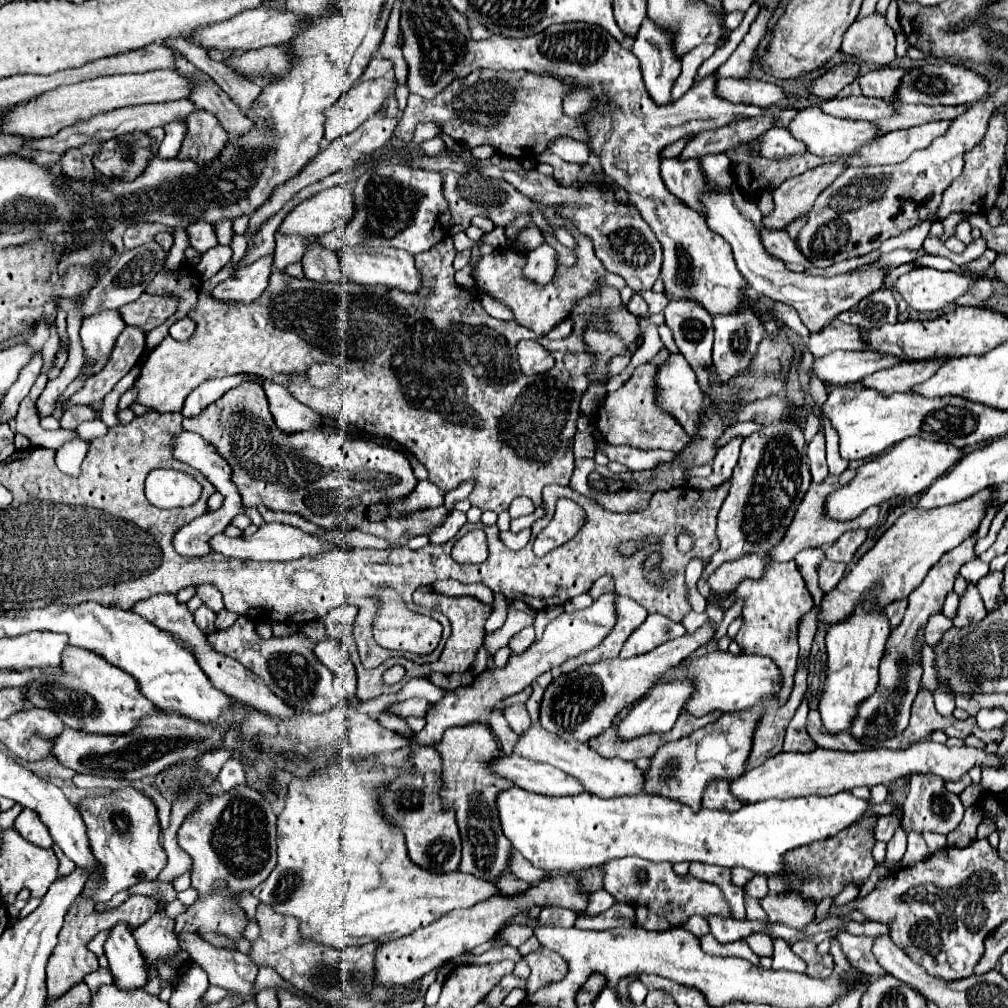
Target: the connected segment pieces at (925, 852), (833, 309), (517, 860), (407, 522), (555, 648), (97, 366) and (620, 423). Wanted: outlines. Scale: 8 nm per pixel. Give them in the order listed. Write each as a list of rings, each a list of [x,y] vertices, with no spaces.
[[[909,832],[907,852],[905,852],[903,860],[901,860],[901,866],[903,866],[903,868],[907,868],[907,866],[913,866],[915,862],[921,862],[921,860],[925,860],[929,854],[931,854],[931,852],[929,852],[929,848],[927,848],[927,844],[925,844],[923,836],[921,836],[921,834],[917,834],[917,832]]]
[[[709,154],[709,156],[699,156],[697,162],[699,162],[699,168],[703,170],[705,182],[709,186],[709,190],[699,196],[699,202],[701,202],[703,212],[705,212],[707,226],[731,244],[735,264],[737,264],[739,272],[745,276],[745,280],[749,280],[751,290],[765,296],[769,302],[781,302],[781,304],[793,306],[797,310],[801,322],[811,332],[815,332],[817,328],[823,328],[837,314],[851,310],[863,298],[867,298],[875,290],[883,288],[883,280],[889,272],[877,270],[877,268],[851,270],[851,272],[831,276],[831,278],[829,276],[813,276],[813,274],[807,274],[807,272],[803,272],[803,274],[789,272],[779,258],[771,256],[765,250],[757,226],[737,210],[737,206],[733,202],[733,194],[731,194],[733,176],[729,176],[729,158],[725,154]]]
[[[513,850],[513,876],[527,880],[527,882],[541,882],[551,876],[551,872],[537,870],[533,864],[529,864],[517,850]]]
[[[245,382],[239,388],[225,392],[225,396],[209,404],[199,416],[183,418],[183,428],[189,432],[197,432],[203,440],[207,440],[215,448],[219,456],[227,460],[227,464],[231,466],[231,480],[237,486],[241,494],[241,502],[245,506],[265,506],[265,508],[279,510],[279,512],[293,512],[329,530],[353,526],[353,528],[359,528],[361,532],[369,532],[369,534],[399,542],[399,546],[405,546],[413,536],[427,534],[431,528],[443,524],[448,515],[447,509],[440,506],[385,518],[383,522],[369,520],[367,510],[371,504],[379,504],[379,502],[391,504],[395,500],[407,498],[407,494],[413,492],[417,478],[405,454],[389,446],[377,444],[375,440],[355,438],[343,432],[331,432],[331,428],[313,428],[309,432],[285,434],[277,428],[269,412],[267,398],[265,398],[261,384]]]
[[[615,592],[609,594],[601,594],[589,608],[585,610],[575,610],[575,612],[563,612],[559,614],[547,628],[543,634],[543,640],[533,644],[525,654],[521,656],[511,656],[505,668],[495,668],[491,672],[485,672],[481,676],[475,678],[475,682],[467,688],[457,688],[457,690],[449,690],[441,702],[437,702],[429,712],[427,712],[427,724],[425,728],[415,734],[411,738],[413,746],[429,746],[431,742],[441,740],[443,732],[451,726],[467,726],[473,724],[477,720],[485,720],[489,718],[489,712],[495,706],[501,706],[501,700],[521,692],[523,688],[531,686],[537,676],[541,676],[543,672],[561,666],[567,658],[577,656],[581,652],[587,652],[595,646],[601,644],[601,640],[613,630],[615,622],[617,622],[617,610],[615,610]]]
[[[99,312],[83,320],[79,336],[81,336],[81,346],[85,354],[85,364],[81,368],[81,374],[55,400],[55,406],[61,406],[75,392],[79,392],[85,386],[87,376],[95,376],[105,368],[115,348],[117,336],[123,332],[123,328],[125,328],[125,322],[121,320],[119,312]]]
[[[663,348],[651,362],[639,366],[627,384],[623,384],[615,394],[609,394],[605,398],[603,406],[599,408],[595,426],[609,444],[615,446],[625,444],[641,450],[661,448],[673,452],[681,452],[685,448],[685,440],[689,440],[689,436],[685,436],[685,430],[673,418],[665,416],[665,412],[657,412],[657,404],[653,400],[653,374],[670,354],[666,348]]]

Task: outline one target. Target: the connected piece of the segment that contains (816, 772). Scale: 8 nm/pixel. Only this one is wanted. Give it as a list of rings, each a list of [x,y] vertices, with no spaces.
[[[929,740],[917,742],[905,750],[863,750],[863,752],[837,752],[837,750],[825,750],[815,748],[813,752],[799,754],[799,752],[781,752],[769,760],[765,760],[761,766],[747,770],[741,778],[733,780],[729,790],[731,794],[741,800],[743,804],[755,804],[767,798],[797,798],[797,796],[829,796],[843,790],[853,790],[857,786],[877,786],[885,784],[891,786],[895,780],[905,778],[913,772],[933,772],[941,776],[943,780],[959,780],[963,774],[969,772],[971,766],[995,766],[1001,760],[995,754],[985,754],[985,750],[961,746],[961,748],[949,748],[945,744],[935,744]]]

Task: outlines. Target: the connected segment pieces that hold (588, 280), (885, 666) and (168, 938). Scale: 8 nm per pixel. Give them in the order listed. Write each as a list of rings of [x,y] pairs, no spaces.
[[[569,228],[569,232],[577,238],[577,246],[575,246],[577,264],[573,268],[559,266],[557,276],[549,284],[541,286],[541,284],[533,284],[533,282],[523,280],[521,268],[525,264],[525,254],[515,254],[507,248],[495,248],[491,254],[483,256],[475,268],[477,286],[483,288],[489,296],[505,302],[505,306],[509,306],[513,310],[515,320],[521,326],[533,330],[537,336],[545,336],[557,322],[565,320],[567,314],[571,312],[571,308],[575,306],[577,298],[587,296],[591,290],[595,290],[595,286],[607,285],[620,290],[626,285],[619,275],[611,274],[603,268],[603,264],[595,256],[593,244],[587,236],[577,236],[577,232],[573,232],[573,228]]]
[[[971,534],[957,548],[953,548],[951,552],[947,552],[929,570],[929,574],[925,576],[925,580],[921,582],[921,586],[915,588],[909,594],[909,606],[907,606],[905,618],[897,626],[897,630],[891,632],[891,636],[887,640],[887,646],[885,646],[885,654],[883,654],[881,664],[879,664],[879,688],[857,710],[857,720],[853,722],[851,734],[859,742],[863,742],[863,744],[883,742],[887,738],[897,736],[899,732],[903,732],[909,726],[911,704],[915,700],[915,694],[919,692],[919,682],[921,682],[921,674],[923,674],[923,668],[921,668],[921,648],[925,644],[923,630],[927,626],[929,616],[935,614],[935,612],[941,612],[947,594],[953,590],[953,584],[955,584],[955,578],[957,578],[961,566],[977,558],[977,554],[975,554],[975,542],[977,542],[977,534]]]
[[[158,910],[147,922],[133,930],[139,948],[145,952],[147,960],[159,964],[159,976],[163,980],[173,980],[173,968],[167,968],[167,958],[179,950],[174,920],[167,917],[164,911]]]

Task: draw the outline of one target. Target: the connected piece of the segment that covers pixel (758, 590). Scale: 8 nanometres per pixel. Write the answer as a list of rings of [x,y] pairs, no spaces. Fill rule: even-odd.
[[[795,562],[773,564],[773,568],[765,572],[765,580],[749,580],[749,584],[741,584],[741,592],[737,592],[737,598],[745,600],[743,626],[737,634],[741,652],[773,658],[779,664],[785,680],[793,680],[799,656],[797,622],[805,612],[813,608],[813,598],[805,588],[805,580],[799,574]]]

